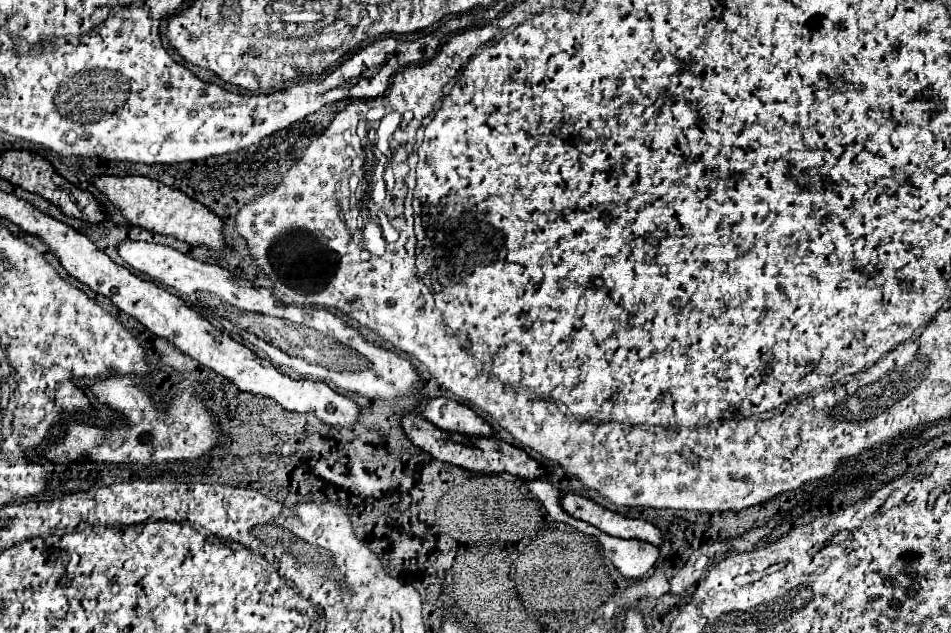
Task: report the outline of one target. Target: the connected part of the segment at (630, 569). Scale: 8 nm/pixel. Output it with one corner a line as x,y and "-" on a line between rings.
602,532
598,542
602,544
604,556
610,558
626,578
642,578
658,560
658,548
642,540
612,538

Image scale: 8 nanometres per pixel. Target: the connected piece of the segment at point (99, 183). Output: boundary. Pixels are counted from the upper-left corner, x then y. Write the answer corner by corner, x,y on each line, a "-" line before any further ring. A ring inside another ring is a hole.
100,176
94,180
94,184
100,192
108,196
108,200
134,226
142,226
158,234
168,234
168,236
186,240
196,246
206,246
208,250
214,250
214,252
230,250
222,238
222,220
216,214
212,214
206,206
202,206
200,202
182,194
180,190
164,186
162,182
146,178
146,176
124,176
124,178

